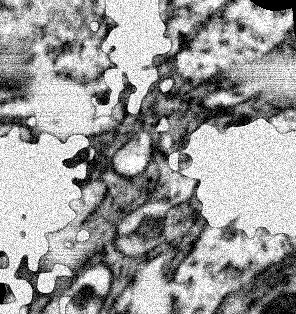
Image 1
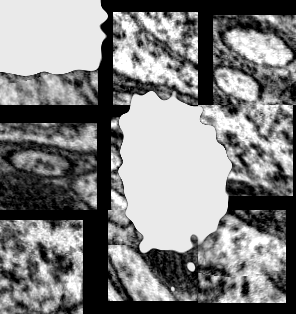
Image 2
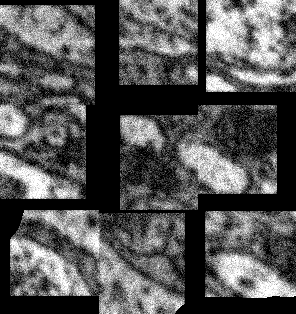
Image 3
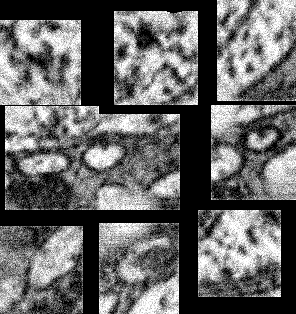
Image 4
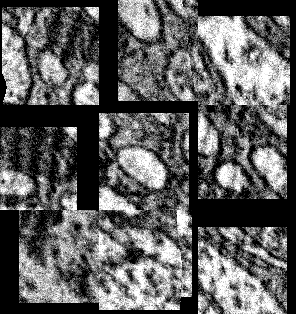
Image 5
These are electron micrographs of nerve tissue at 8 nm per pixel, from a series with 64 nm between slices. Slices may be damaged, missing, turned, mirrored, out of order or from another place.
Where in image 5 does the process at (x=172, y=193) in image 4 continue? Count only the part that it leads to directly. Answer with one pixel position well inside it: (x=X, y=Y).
(x=204, y=136)

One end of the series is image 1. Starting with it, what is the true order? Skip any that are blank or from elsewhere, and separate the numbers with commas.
1, 5, 3, 2, 4

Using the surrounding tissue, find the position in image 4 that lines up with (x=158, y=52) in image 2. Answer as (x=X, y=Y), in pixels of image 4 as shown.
(x=225, y=54)

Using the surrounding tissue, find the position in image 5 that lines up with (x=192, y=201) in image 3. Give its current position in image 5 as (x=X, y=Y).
(x=161, y=124)

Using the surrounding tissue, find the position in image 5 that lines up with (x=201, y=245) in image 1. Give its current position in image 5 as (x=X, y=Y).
(x=221, y=87)

